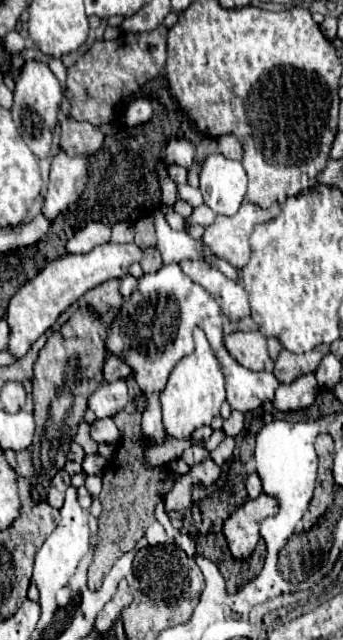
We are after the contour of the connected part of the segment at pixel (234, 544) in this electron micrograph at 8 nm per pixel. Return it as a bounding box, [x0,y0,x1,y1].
[223,493,279,559]

